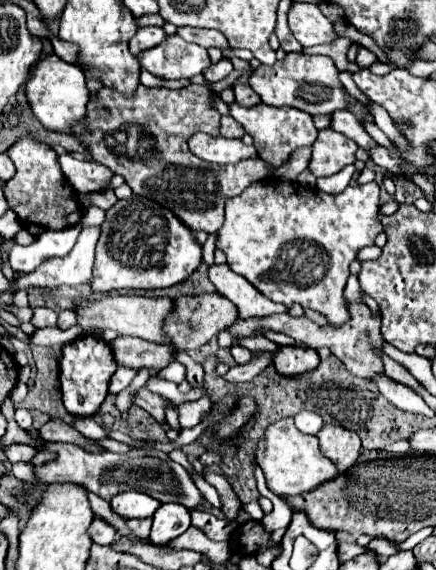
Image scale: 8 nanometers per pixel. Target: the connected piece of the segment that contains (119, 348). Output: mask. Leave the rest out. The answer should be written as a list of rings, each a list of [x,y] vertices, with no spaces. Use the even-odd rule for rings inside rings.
[[[121,336],[111,342],[113,354],[117,358],[119,366],[127,368],[149,368],[149,370],[161,370],[167,364],[175,360],[175,348],[167,344],[155,344],[141,338]]]

